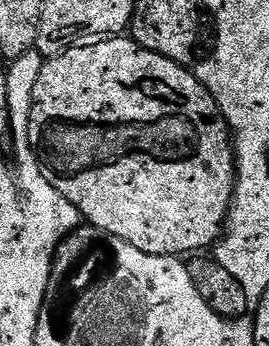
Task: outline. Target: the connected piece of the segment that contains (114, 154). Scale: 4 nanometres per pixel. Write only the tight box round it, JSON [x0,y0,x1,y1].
[28,38,234,257]

